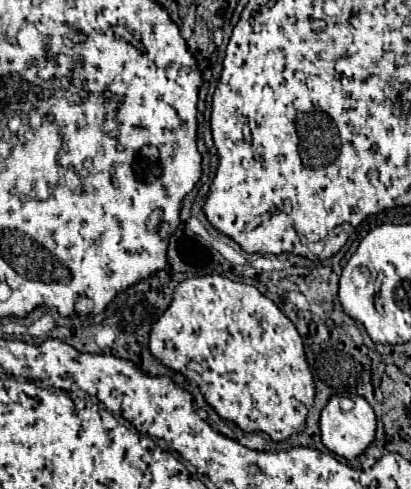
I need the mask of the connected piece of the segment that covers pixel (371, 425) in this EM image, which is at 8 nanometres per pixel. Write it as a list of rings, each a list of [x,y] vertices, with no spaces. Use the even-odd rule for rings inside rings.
[[[334,395],[324,405],[322,415],[320,415],[320,439],[334,455],[340,455],[344,459],[358,457],[372,443],[374,433],[376,433],[376,417],[374,417],[374,411],[372,411],[372,407],[368,405],[366,399],[356,395],[354,397],[354,407],[352,409],[342,409],[340,407],[340,397]]]

